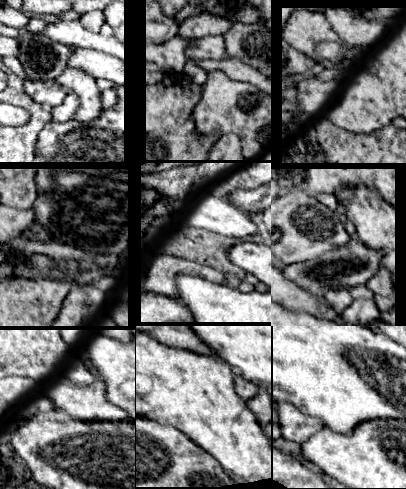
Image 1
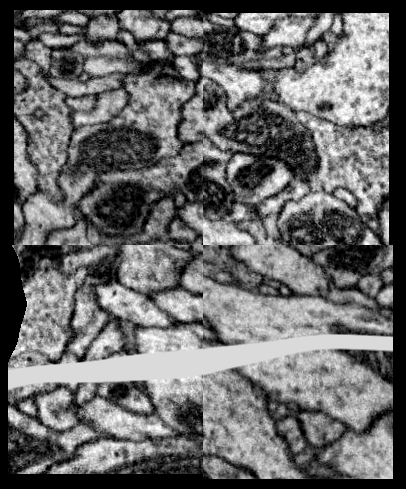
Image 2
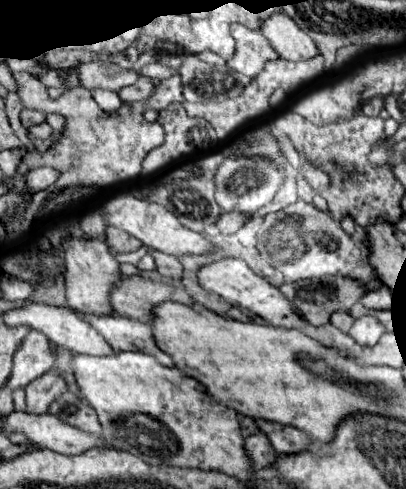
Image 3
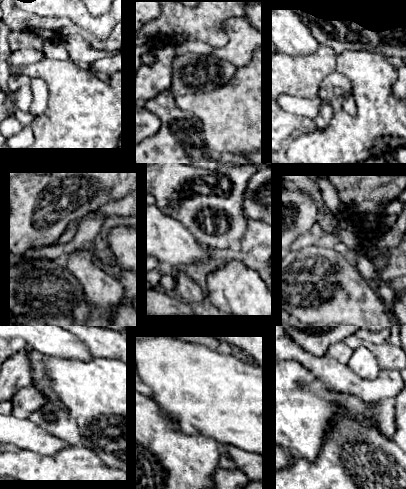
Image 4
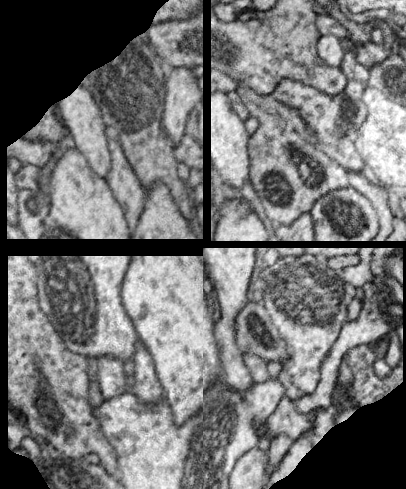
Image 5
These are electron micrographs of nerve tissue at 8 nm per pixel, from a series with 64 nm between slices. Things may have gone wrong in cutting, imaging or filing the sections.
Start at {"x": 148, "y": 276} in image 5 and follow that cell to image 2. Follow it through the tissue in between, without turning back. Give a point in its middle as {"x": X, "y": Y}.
{"x": 353, "y": 368}

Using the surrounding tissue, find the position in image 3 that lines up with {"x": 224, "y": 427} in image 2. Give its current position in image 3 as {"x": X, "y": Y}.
{"x": 197, "y": 440}

